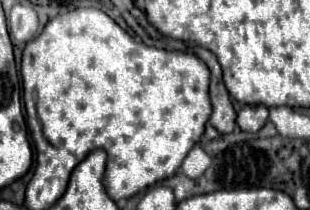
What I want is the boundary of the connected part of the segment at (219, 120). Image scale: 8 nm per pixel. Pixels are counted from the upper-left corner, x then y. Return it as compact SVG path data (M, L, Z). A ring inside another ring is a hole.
M189 46L189 52L197 54L207 68L211 70L211 104L213 104L213 112L209 122L219 130L219 134L229 134L235 128L235 108L231 104L229 92L221 80L221 66L215 58L215 54L211 54L209 50L201 48L201 46Z

